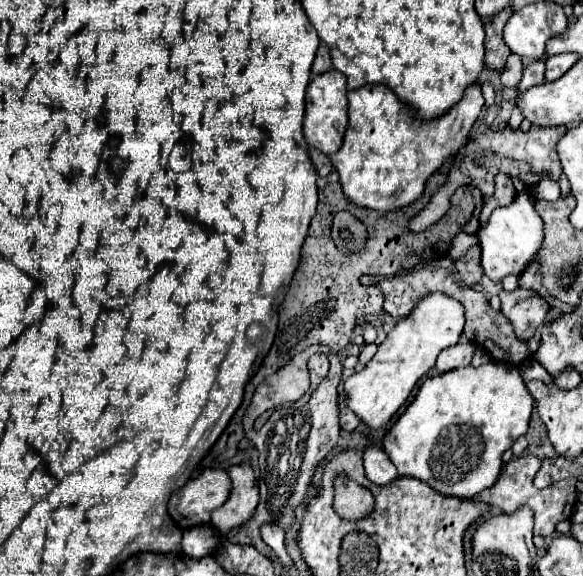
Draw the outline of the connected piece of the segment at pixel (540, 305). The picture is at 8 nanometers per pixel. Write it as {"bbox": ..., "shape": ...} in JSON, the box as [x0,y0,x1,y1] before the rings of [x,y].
{"bbox":[501,287,549,341],"shape":[[[517,287],[515,291],[501,291],[501,311],[513,323],[515,335],[521,341],[529,341],[535,329],[545,321],[549,311],[547,301],[539,299],[535,291],[527,291]]]}

